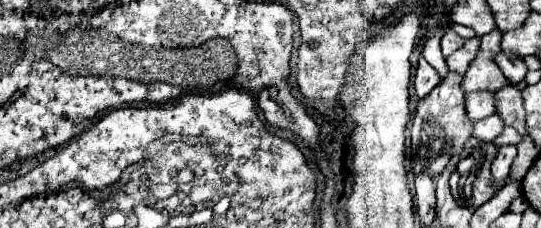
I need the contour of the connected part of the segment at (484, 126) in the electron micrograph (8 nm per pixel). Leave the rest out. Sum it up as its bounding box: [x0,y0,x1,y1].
[475,115,503,141]

